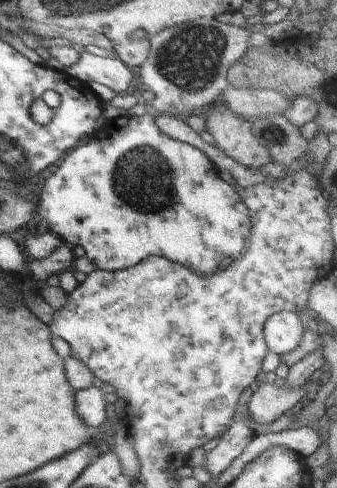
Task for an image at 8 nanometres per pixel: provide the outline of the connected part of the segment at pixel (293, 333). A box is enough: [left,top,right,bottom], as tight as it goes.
[263,310,305,356]

